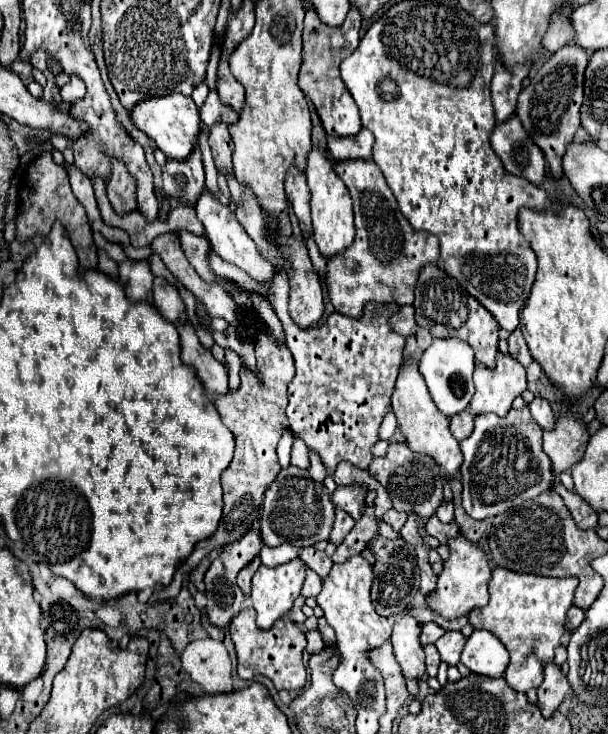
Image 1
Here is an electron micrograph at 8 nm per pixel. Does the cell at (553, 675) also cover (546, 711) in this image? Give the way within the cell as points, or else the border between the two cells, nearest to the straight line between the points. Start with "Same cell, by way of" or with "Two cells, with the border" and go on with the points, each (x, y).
Same cell, by way of (553, 693)

